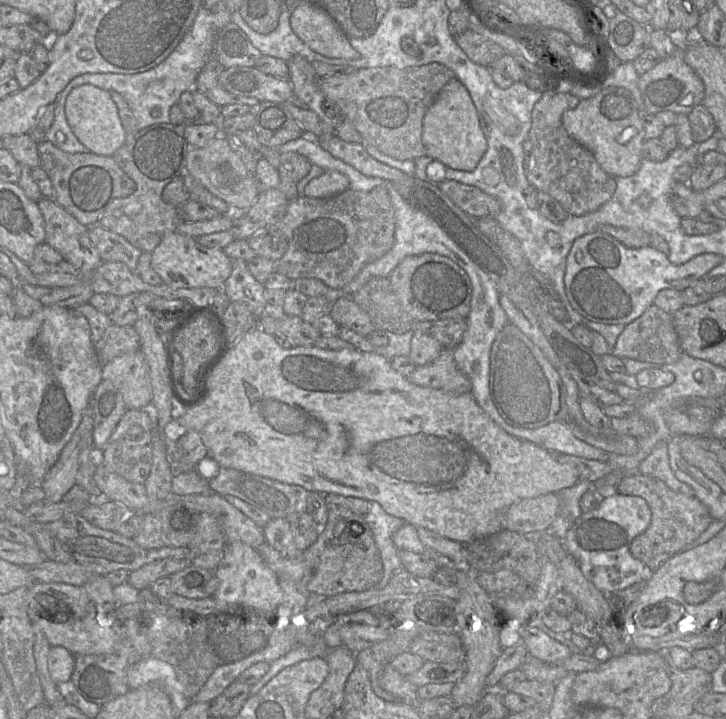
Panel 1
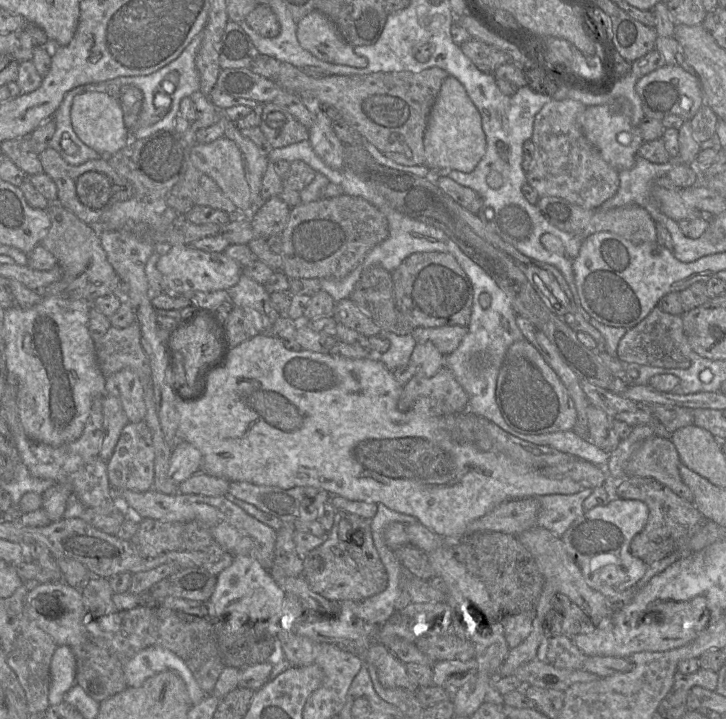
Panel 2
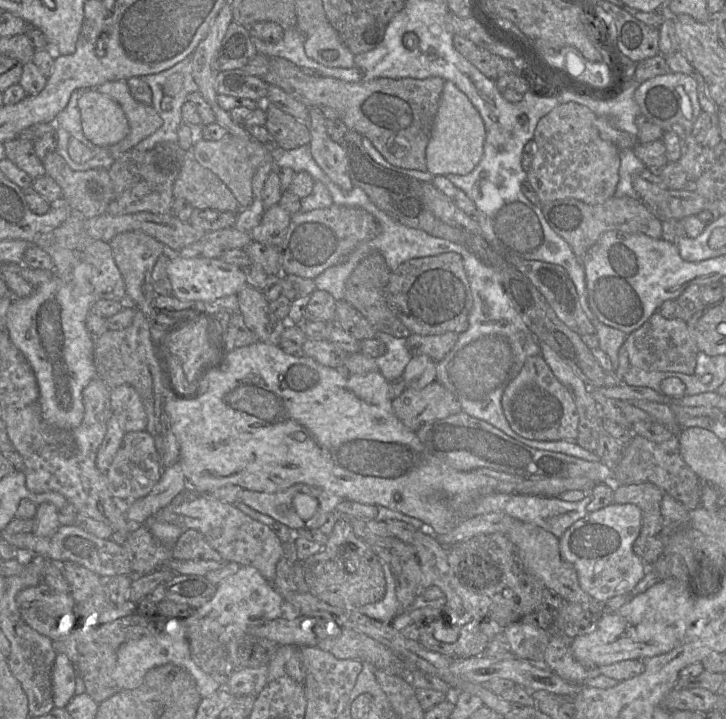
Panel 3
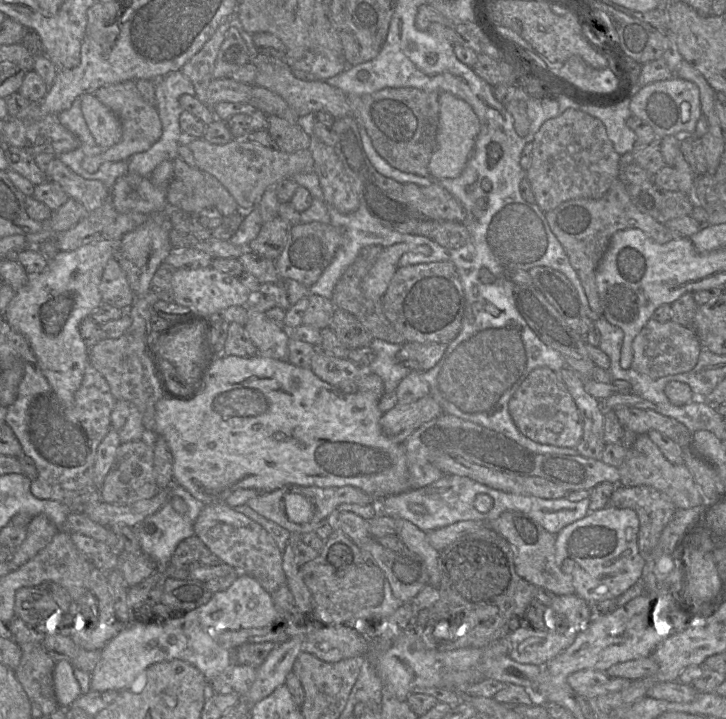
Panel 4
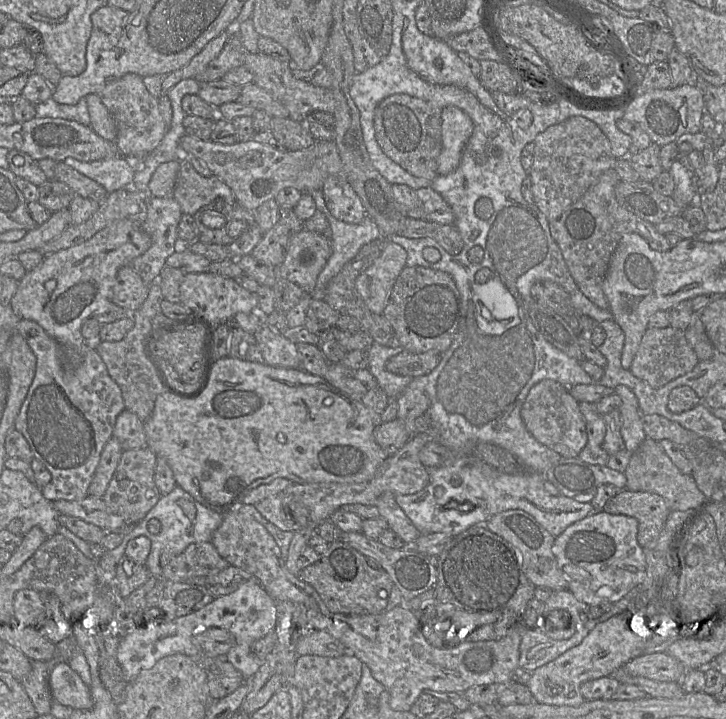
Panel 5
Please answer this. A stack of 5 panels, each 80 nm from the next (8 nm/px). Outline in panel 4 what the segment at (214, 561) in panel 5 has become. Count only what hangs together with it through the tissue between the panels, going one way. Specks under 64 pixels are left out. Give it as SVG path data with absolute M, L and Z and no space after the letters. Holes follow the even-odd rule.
M194 534L178 544L170 563L183 570L192 570L200 566L217 566L223 562Z

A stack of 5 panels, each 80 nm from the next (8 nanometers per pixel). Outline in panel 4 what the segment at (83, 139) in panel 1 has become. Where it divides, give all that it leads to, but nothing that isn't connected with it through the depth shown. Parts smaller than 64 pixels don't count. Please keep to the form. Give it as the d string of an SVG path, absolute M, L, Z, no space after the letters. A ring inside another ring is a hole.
M94 94L79 97L83 117L96 144L104 149L117 144L122 137L122 128L116 115Z

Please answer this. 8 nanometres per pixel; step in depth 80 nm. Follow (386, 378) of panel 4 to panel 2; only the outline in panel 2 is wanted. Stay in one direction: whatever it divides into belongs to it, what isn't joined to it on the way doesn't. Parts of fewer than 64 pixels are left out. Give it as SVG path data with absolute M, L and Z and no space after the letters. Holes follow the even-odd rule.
M381 330L380 334L389 340L390 347L384 353L374 350L368 351L371 359L381 361L390 371L407 365L416 345L412 334L400 336L385 330Z

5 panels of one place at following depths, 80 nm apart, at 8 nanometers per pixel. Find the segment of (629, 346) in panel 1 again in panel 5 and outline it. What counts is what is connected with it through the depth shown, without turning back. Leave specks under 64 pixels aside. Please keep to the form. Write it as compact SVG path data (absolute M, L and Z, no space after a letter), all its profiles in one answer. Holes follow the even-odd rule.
M671 326L666 328L648 327L630 366L631 373L647 382L653 388L660 388L668 382L692 371L699 360L689 345L684 331Z

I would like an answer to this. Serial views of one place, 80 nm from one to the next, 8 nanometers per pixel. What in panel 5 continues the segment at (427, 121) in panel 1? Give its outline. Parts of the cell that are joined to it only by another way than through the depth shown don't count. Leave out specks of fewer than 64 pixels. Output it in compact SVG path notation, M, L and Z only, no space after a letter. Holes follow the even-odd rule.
M446 106L441 111L441 129L442 149L438 158L437 173L447 175L458 167L474 125L463 110Z

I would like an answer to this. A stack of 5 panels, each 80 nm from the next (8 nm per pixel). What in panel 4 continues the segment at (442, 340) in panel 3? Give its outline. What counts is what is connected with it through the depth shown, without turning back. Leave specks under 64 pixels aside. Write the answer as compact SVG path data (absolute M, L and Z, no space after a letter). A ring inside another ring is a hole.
M406 342L396 355L396 361L416 372L426 372L443 357L447 348L444 343Z

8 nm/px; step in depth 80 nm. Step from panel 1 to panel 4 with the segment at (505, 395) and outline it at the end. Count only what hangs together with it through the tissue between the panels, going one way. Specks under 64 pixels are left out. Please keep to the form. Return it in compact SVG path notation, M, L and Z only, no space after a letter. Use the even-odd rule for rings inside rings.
M550 368L533 370L510 399L508 410L519 431L535 442L576 448L583 436L583 422L574 399Z

